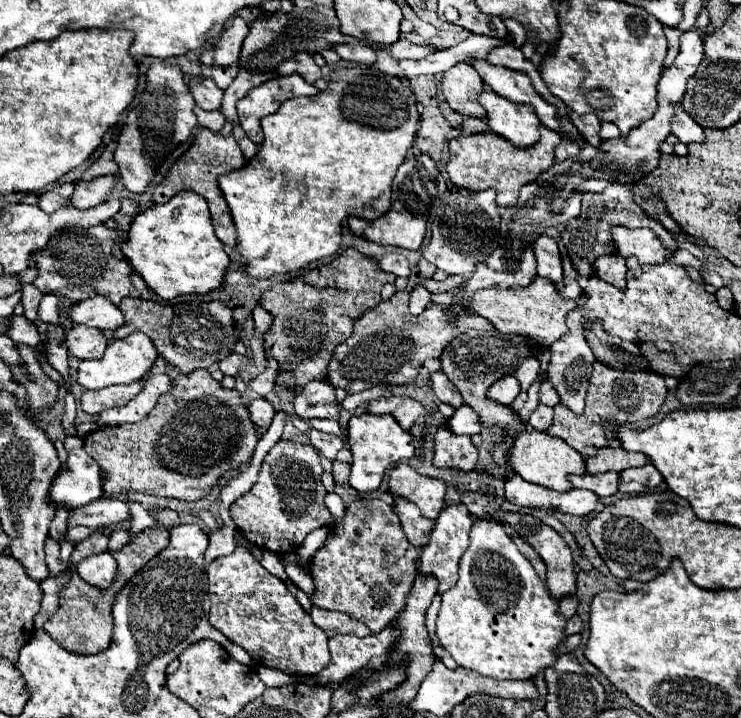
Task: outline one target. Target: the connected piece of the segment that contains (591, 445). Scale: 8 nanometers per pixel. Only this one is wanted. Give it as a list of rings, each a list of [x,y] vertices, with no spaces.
[[[598,361],[594,365],[596,365],[596,369],[592,369],[588,395],[586,395],[586,411],[582,415],[574,415],[570,409],[556,405],[554,407],[554,423],[548,431],[550,435],[564,439],[582,457],[590,457],[598,449],[608,445],[608,439],[604,433],[606,421],[630,423],[630,421],[652,417],[658,413],[658,409],[664,403],[664,397],[668,393],[664,377],[658,373],[652,373],[652,371],[616,371],[616,369],[610,369]]]

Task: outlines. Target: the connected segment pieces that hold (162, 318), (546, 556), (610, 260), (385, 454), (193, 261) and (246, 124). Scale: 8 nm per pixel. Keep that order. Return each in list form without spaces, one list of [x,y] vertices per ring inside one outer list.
[[[124,297],[118,305],[124,313],[124,327],[114,331],[114,339],[124,339],[132,331],[142,331],[150,337],[156,351],[170,363],[176,365],[182,373],[194,369],[206,369],[212,363],[218,363],[222,357],[232,353],[236,339],[232,311],[222,301],[210,303],[156,303],[144,299]]]
[[[532,521],[528,545],[532,545],[542,561],[546,563],[546,585],[552,597],[568,597],[576,593],[576,573],[574,573],[574,557],[568,543],[548,525],[540,521]]]
[[[604,255],[594,263],[596,275],[606,283],[612,283],[620,291],[626,289],[626,265],[620,255]]]
[[[362,413],[358,417],[352,417],[350,425],[348,425],[348,445],[350,445],[348,449],[352,451],[350,485],[360,493],[376,491],[388,465],[394,465],[400,459],[414,457],[412,435],[408,431],[404,431],[400,425],[396,425],[396,419],[392,415]]]
[[[180,191],[168,203],[152,205],[136,215],[122,251],[136,273],[160,299],[170,301],[178,295],[192,293],[206,295],[224,287],[224,275],[230,267],[230,259],[216,237],[210,219],[206,201],[192,191]]]
[[[286,75],[276,77],[260,87],[252,89],[244,99],[238,101],[238,117],[240,127],[246,131],[248,139],[252,139],[256,145],[262,143],[260,133],[260,119],[276,111],[284,101],[292,97],[304,97],[304,95],[316,95],[318,89],[310,83],[306,83],[300,75]]]

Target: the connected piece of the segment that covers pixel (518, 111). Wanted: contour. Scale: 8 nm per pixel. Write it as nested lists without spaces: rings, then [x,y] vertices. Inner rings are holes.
[[[492,91],[480,95],[480,105],[488,111],[488,127],[516,147],[532,147],[538,139],[540,119],[532,105],[512,103]]]

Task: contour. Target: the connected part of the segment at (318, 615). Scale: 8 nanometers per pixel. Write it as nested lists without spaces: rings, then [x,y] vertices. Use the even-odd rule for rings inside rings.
[[[314,605],[310,615],[312,615],[314,623],[328,637],[344,635],[344,633],[350,633],[350,635],[356,635],[356,637],[368,637],[372,633],[364,623],[360,623],[360,621],[356,621],[356,619],[344,615],[344,613],[338,613],[338,611],[326,611],[326,609],[320,609],[320,607]]]

